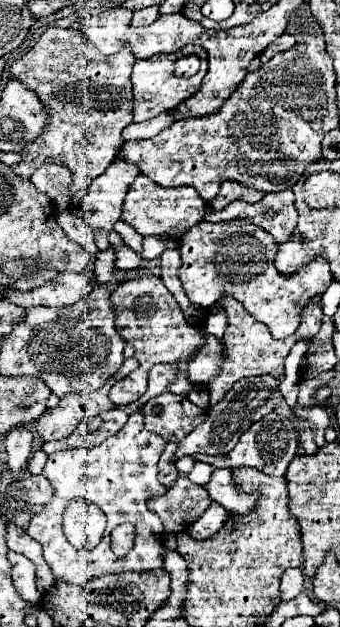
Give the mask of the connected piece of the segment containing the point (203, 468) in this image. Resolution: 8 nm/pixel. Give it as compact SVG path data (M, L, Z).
M196 462L194 470L188 474L188 478L190 478L194 484L198 484L198 486L206 486L206 482L210 480L210 474L212 474L212 472L214 472L214 468L210 468L208 464Z

